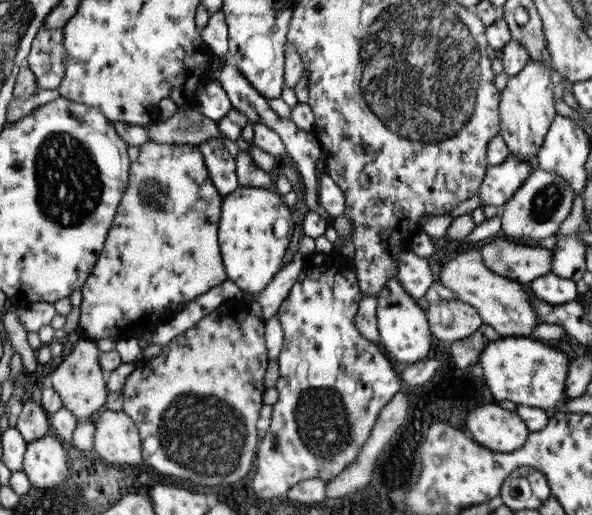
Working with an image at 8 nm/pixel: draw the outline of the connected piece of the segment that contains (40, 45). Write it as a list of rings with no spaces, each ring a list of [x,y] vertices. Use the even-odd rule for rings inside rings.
[[[63,27],[55,30],[39,30],[27,55],[27,68],[32,71],[35,83],[41,89],[56,89],[63,77],[67,59],[63,48]]]

